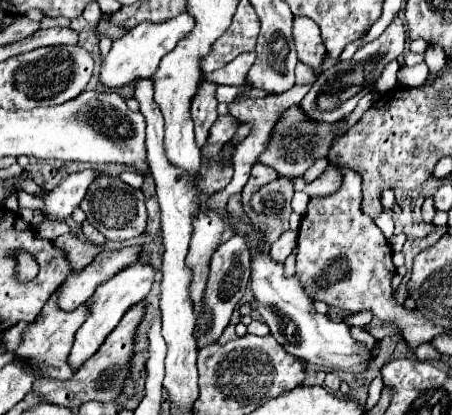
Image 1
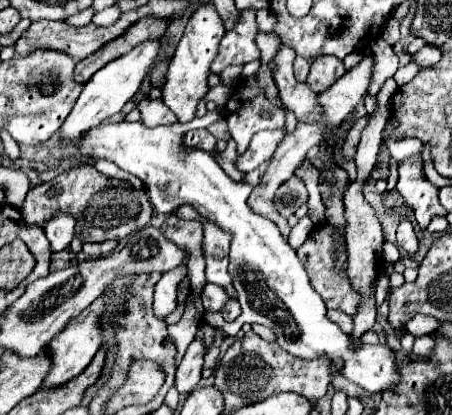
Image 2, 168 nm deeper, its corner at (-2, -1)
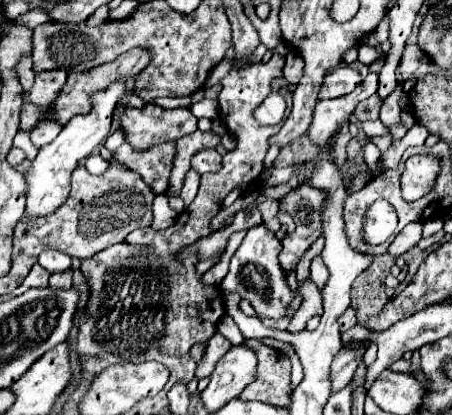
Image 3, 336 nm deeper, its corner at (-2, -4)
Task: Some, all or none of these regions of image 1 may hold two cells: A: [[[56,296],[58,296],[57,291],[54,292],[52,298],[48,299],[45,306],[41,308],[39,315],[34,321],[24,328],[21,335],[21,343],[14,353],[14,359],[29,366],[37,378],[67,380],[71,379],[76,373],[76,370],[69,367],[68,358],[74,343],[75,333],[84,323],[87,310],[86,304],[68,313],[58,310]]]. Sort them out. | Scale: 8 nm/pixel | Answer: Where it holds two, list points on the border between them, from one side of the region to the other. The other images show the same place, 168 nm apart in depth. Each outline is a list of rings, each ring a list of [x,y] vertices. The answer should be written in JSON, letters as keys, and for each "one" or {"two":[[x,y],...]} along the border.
{"A":"one"}

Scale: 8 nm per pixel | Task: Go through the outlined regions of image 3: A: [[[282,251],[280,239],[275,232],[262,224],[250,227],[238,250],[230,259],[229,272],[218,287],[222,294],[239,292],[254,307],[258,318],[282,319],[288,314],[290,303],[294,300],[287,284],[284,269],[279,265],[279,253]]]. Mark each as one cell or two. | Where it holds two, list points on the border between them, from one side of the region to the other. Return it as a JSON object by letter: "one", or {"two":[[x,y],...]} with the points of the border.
{"A":"one"}

